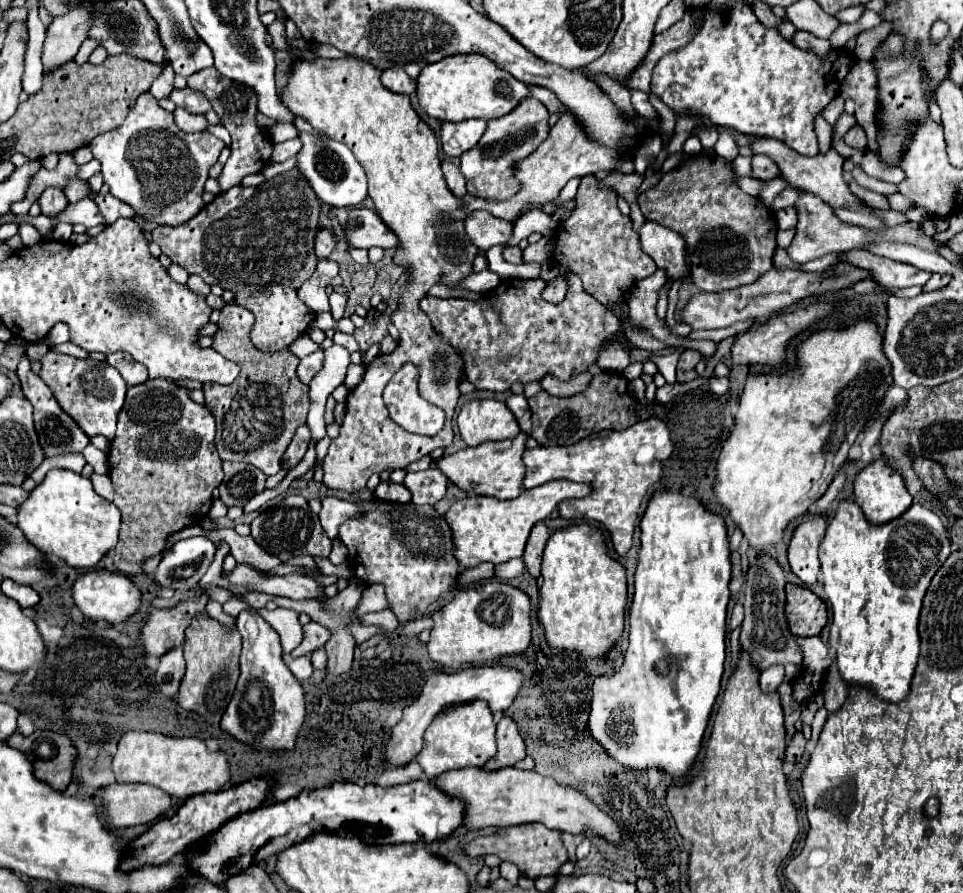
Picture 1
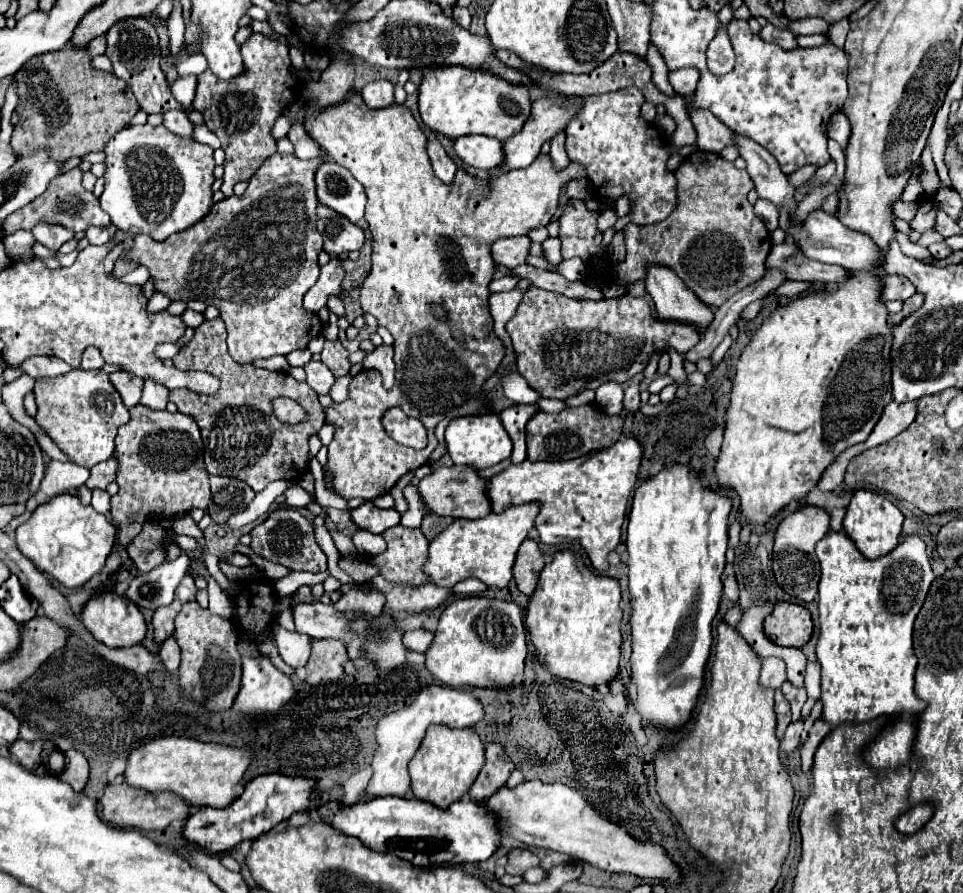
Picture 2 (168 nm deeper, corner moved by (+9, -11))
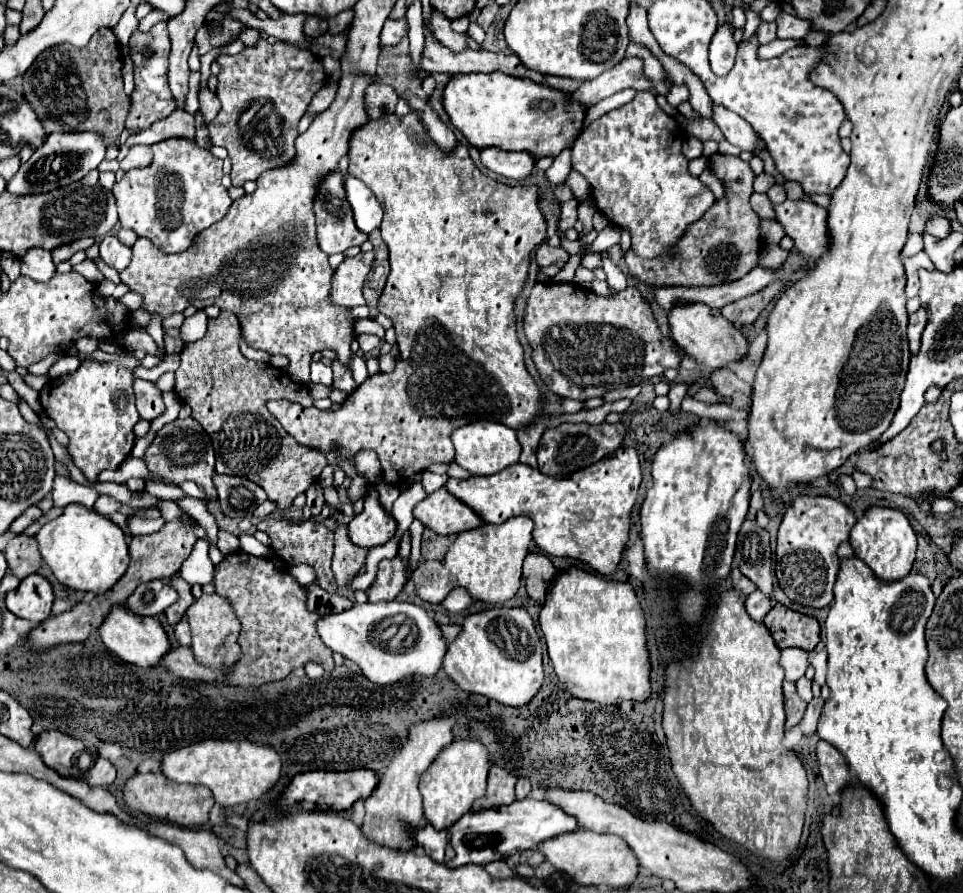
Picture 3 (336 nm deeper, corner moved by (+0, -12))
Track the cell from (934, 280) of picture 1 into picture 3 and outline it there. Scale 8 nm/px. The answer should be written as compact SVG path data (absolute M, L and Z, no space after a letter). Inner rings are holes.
M919 308L915 314L909 316L909 346L913 354L919 350L919 340L925 324L927 324L927 312L923 308Z

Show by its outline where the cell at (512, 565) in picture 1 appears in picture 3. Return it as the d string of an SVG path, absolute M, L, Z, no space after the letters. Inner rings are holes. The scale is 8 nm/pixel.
M457 588L457 590L451 590L449 596L441 602L441 606L447 610L447 612L463 612L465 608L469 608L473 602L473 598L463 590L463 588Z

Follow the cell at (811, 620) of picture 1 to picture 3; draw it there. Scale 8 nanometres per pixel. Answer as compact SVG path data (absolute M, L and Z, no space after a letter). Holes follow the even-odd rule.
M775 604L769 614L765 616L765 626L767 630L771 632L771 636L775 638L775 644L779 648L801 648L801 650L813 650L819 642L819 622L817 618L813 616L805 616L805 614L799 614L791 608L785 608L783 604Z

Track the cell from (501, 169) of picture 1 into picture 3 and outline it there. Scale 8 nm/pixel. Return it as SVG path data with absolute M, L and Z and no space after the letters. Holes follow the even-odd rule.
M625 58L617 68L601 74L599 78L583 82L575 92L571 92L571 100L589 108L625 88L651 90L649 80L643 76L643 62L639 58Z

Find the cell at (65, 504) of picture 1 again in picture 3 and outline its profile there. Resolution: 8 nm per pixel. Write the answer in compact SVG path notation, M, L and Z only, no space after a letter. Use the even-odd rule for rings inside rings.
M83 504L65 506L61 516L47 522L35 534L35 540L39 544L41 558L51 568L55 578L73 590L103 594L125 574L129 564L123 530L107 516Z

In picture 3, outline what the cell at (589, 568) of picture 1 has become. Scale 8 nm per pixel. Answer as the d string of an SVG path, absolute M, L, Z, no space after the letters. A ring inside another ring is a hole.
M571 566L553 580L539 612L539 626L545 636L547 654L551 658L553 670L573 696L597 700L603 704L615 704L619 698L637 702L649 698L649 656L645 648L645 618L631 584L605 580L593 572Z

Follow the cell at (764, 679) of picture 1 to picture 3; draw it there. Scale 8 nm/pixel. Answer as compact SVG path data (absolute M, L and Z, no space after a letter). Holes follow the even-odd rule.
M785 648L781 650L781 668L785 670L785 680L797 682L805 676L805 670L809 666L809 652L801 648Z

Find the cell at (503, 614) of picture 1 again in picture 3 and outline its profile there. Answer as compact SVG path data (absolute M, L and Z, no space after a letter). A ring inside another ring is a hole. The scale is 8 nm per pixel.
M491 608L469 614L459 636L447 646L443 670L465 692L483 694L507 706L525 706L543 682L541 640L531 616L523 608Z

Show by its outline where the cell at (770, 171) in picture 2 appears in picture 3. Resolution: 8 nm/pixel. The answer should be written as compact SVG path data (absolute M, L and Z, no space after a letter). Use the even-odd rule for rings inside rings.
M713 106L713 110L717 110L717 118L715 124L721 128L723 136L727 142L731 142L733 146L739 146L741 150L747 150L751 154L755 154L755 146L757 146L757 132L749 126L749 122L741 120L741 116L721 108L721 106Z

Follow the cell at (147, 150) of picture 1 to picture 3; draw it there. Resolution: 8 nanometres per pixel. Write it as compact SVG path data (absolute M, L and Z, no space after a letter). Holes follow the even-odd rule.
M167 138L153 144L151 148L153 148L153 162L145 168L133 168L125 172L125 176L113 186L113 196L119 210L119 222L123 228L137 232L137 236L149 238L163 252L173 254L179 250L187 250L195 234L219 222L227 214L233 200L229 198L227 190L221 184L223 160L215 158L209 150L199 148L193 140L187 138Z

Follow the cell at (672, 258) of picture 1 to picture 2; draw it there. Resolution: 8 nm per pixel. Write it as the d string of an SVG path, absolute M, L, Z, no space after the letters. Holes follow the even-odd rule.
M652 265L646 275L646 291L654 299L656 313L662 321L680 321L692 325L700 335L708 329L712 323L712 311L708 305L704 305L692 289L676 277L666 267Z

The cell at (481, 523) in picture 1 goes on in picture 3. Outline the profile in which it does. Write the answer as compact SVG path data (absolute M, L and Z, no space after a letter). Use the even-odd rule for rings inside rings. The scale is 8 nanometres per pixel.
M513 516L503 524L481 524L469 532L457 534L443 560L425 560L411 575L417 596L431 604L439 604L453 588L467 588L477 600L501 604L511 600L521 586L521 564L529 552L533 520L529 516Z

